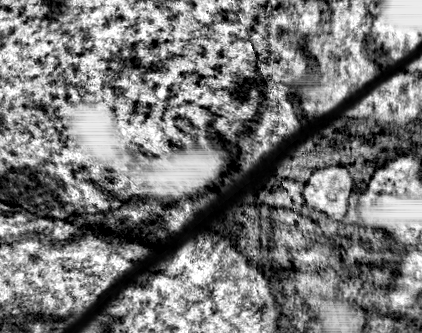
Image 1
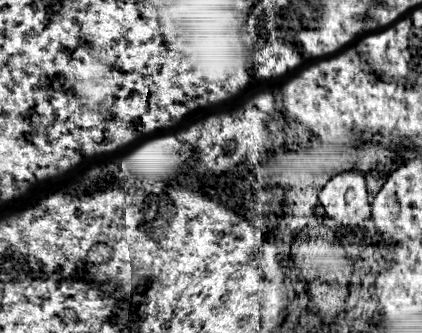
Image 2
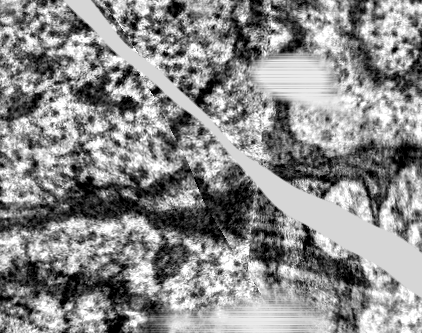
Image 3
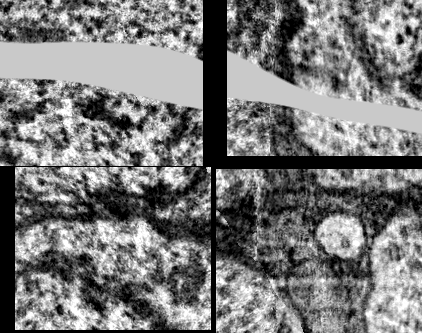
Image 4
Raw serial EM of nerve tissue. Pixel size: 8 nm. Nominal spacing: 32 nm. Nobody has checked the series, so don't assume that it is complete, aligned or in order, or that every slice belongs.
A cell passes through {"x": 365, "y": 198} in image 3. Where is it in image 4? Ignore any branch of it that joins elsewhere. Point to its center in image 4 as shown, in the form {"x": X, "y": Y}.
{"x": 340, "y": 234}

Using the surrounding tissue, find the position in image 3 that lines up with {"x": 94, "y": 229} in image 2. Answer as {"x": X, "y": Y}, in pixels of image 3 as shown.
{"x": 107, "y": 250}

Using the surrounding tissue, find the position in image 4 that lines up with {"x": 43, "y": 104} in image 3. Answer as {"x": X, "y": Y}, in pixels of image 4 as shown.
{"x": 48, "y": 111}

